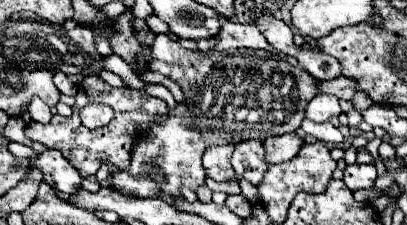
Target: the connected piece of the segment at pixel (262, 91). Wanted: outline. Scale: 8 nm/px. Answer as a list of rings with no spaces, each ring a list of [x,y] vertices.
[[[159,34],[153,48],[151,72],[161,72],[163,76],[177,82],[183,90],[185,102],[177,102],[175,108],[167,112],[161,122],[151,122],[149,128],[139,130],[135,134],[135,144],[131,152],[131,166],[127,170],[115,170],[111,174],[111,190],[133,196],[133,198],[159,198],[177,208],[175,200],[181,198],[181,188],[187,186],[193,192],[205,186],[205,168],[201,166],[201,158],[205,148],[223,146],[223,144],[239,144],[243,140],[267,140],[269,136],[295,132],[303,118],[305,106],[311,98],[315,98],[319,90],[319,80],[315,80],[309,72],[291,66],[287,60],[273,52],[265,50],[235,50],[235,52],[193,52],[185,50],[179,42],[171,40],[167,34]]]

